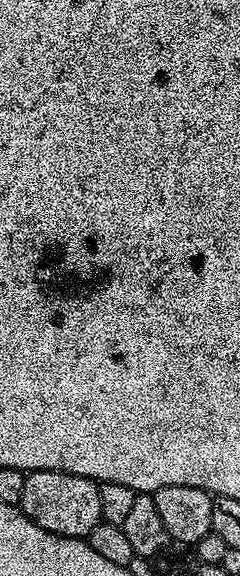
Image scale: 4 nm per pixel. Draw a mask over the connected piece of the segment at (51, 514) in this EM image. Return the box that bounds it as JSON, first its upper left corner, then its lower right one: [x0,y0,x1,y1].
[21,472,102,537]

